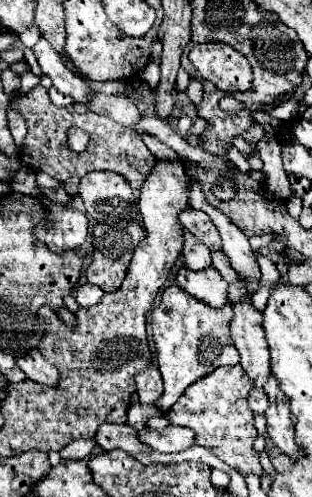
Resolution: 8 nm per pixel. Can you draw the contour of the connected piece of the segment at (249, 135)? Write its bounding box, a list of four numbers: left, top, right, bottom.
[242,121,266,146]

